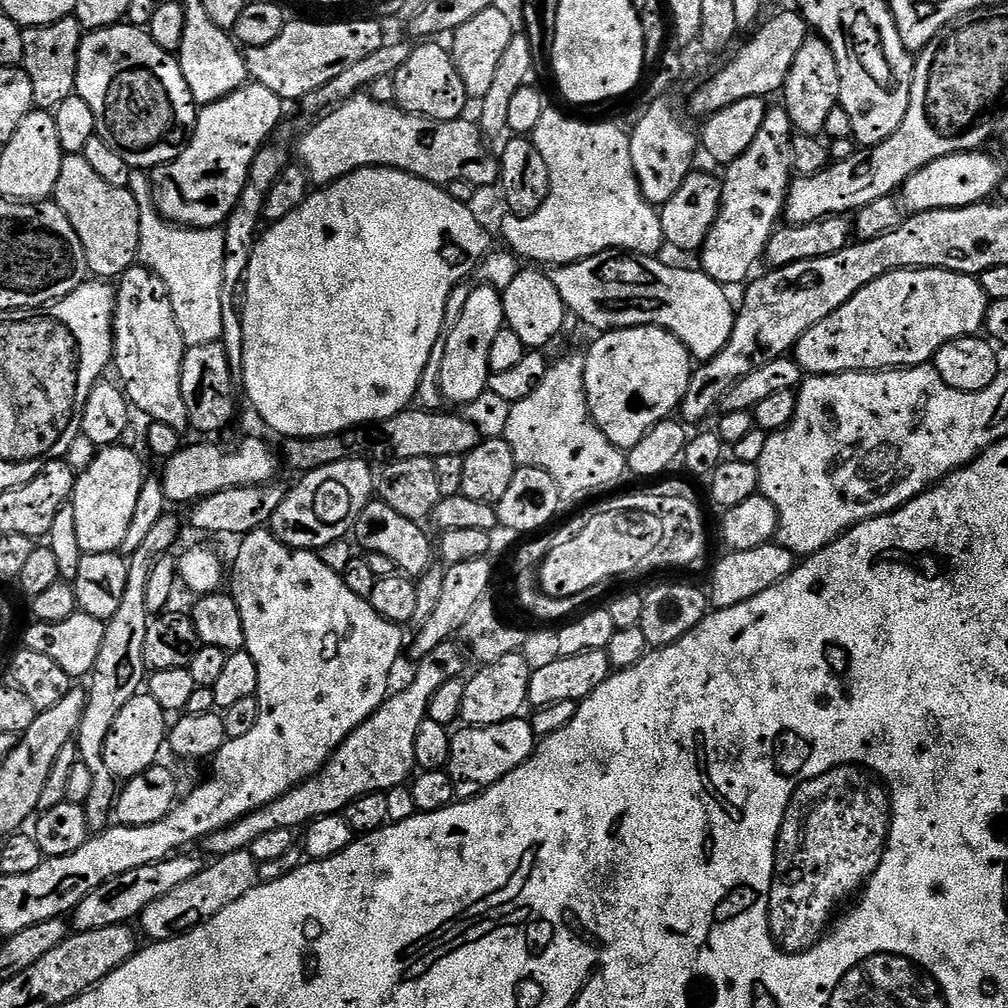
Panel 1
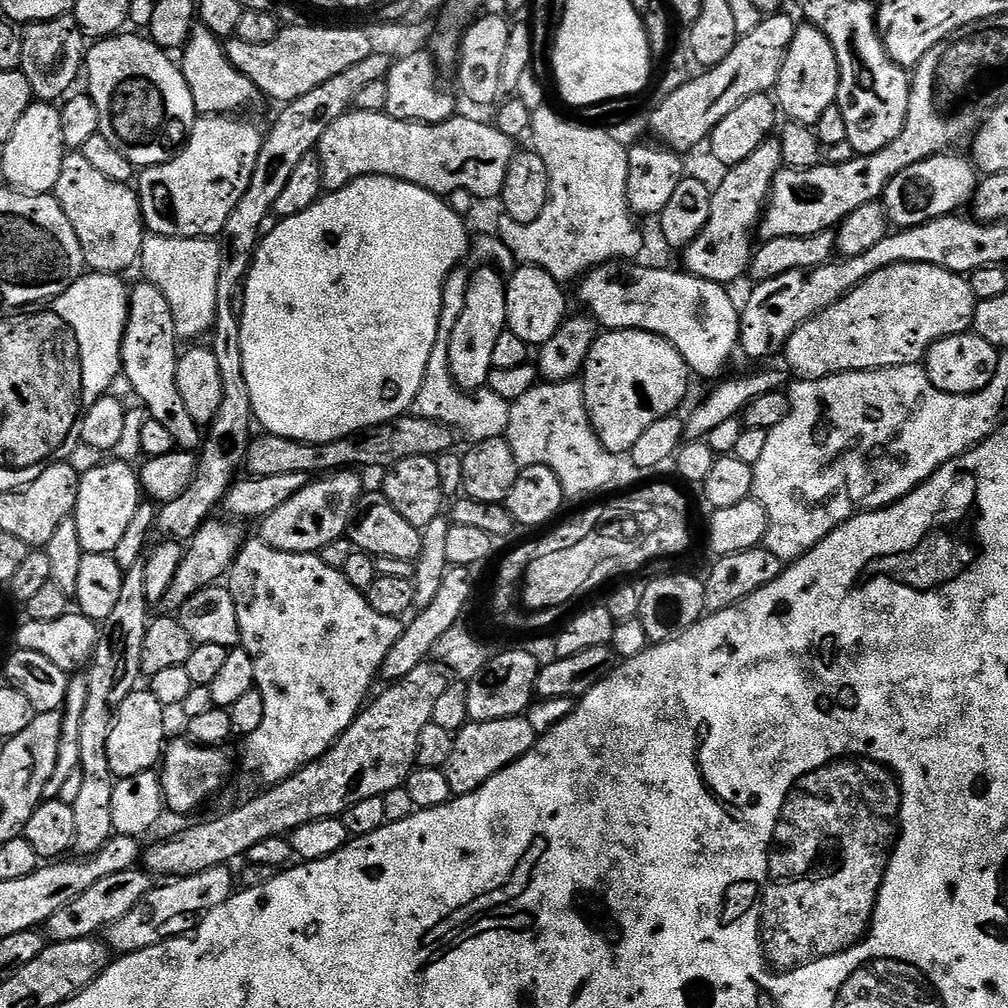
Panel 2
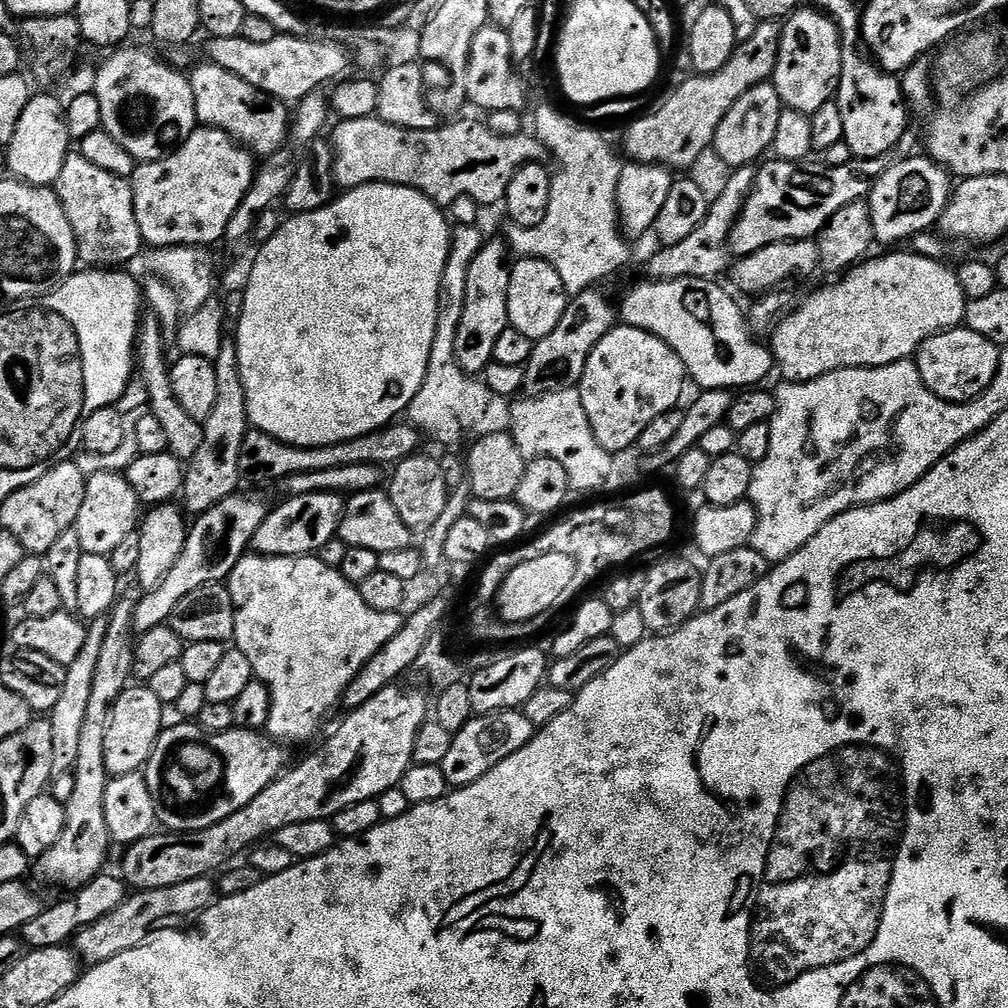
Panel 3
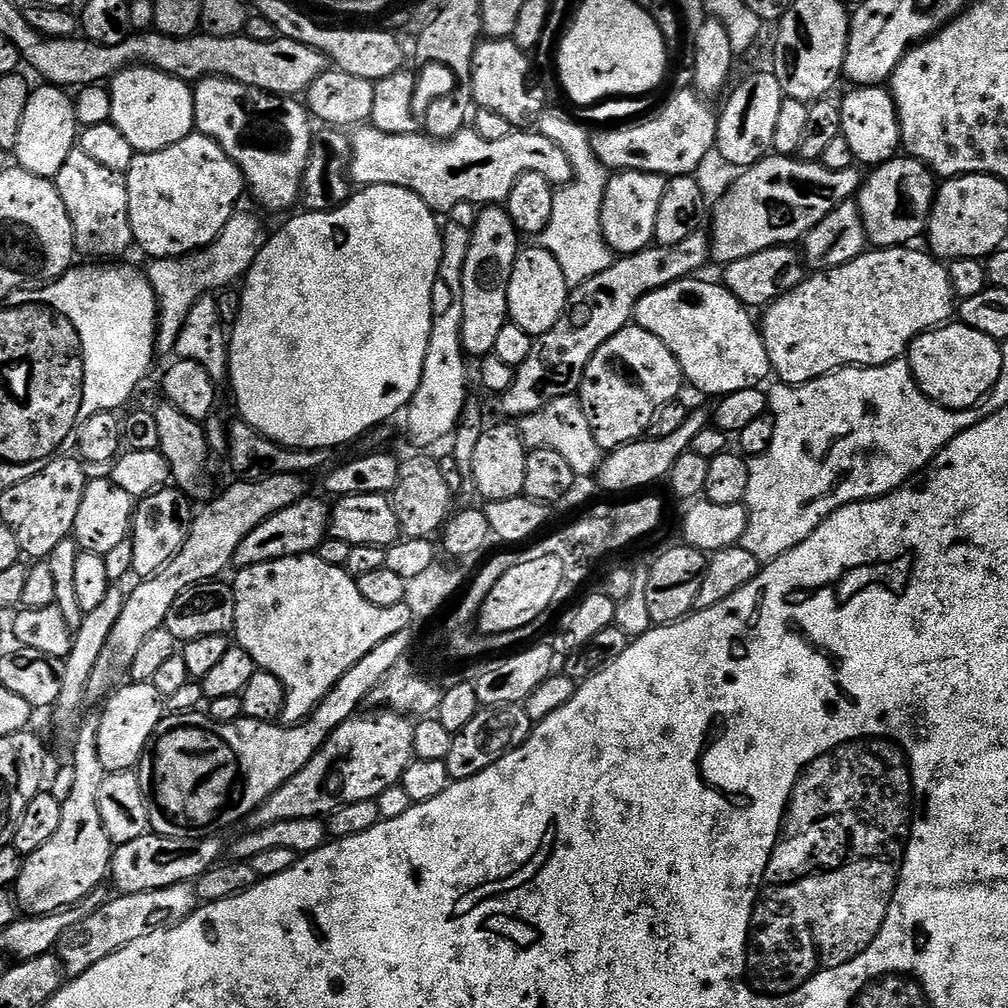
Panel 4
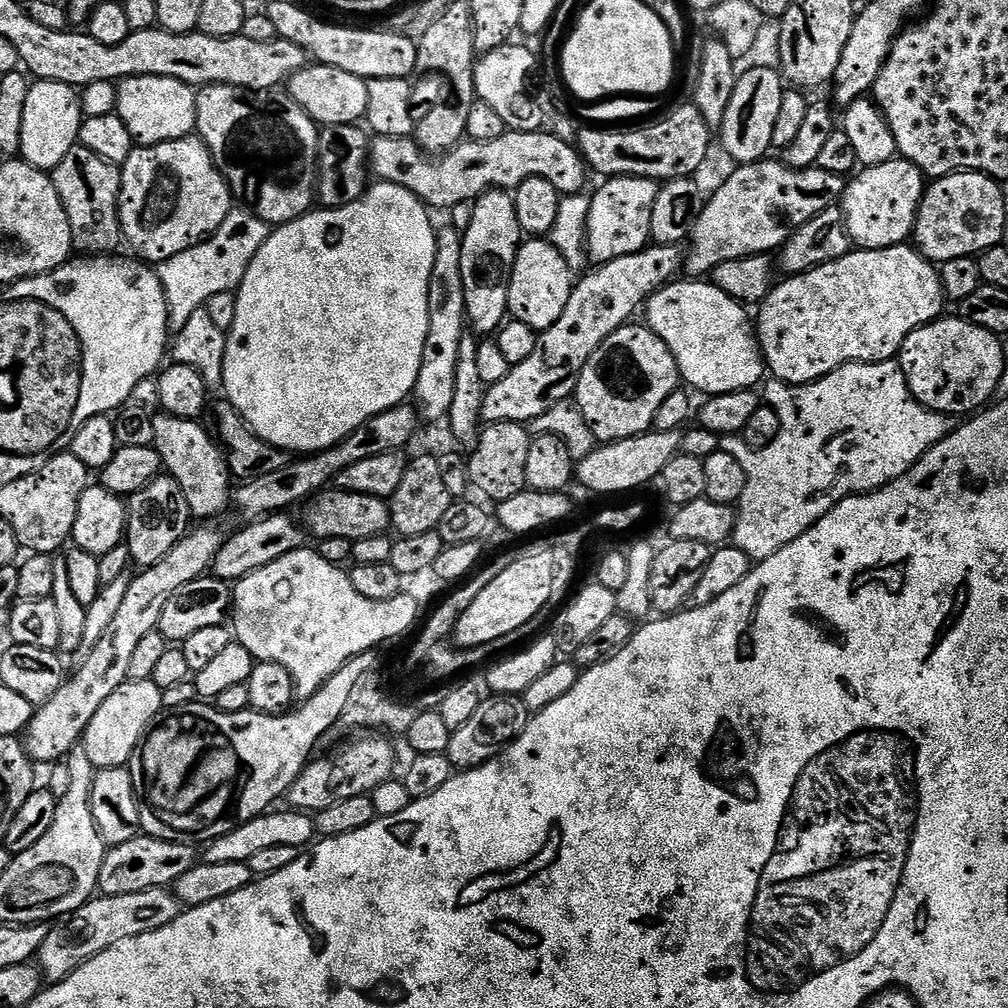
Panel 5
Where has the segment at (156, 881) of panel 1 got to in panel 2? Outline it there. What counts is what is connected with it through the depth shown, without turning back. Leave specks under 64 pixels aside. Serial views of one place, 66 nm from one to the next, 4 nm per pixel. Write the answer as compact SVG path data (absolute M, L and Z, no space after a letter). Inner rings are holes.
M143 867L127 868L122 870L122 874L109 874L107 878L98 878L90 890L78 894L62 910L54 910L54 914L46 925L46 936L53 944L58 942L74 942L75 940L91 940L97 934L103 933L118 918L125 914L130 914L142 898L154 887L154 880Z

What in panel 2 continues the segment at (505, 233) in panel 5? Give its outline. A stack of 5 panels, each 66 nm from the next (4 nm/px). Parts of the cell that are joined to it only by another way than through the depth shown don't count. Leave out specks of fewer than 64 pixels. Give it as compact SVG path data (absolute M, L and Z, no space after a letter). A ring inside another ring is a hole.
M480 266L472 272L472 281L466 290L466 307L462 310L462 318L454 325L454 334L450 334L450 374L458 387L466 392L483 389L488 383L488 375L492 373L494 362L494 345L507 329L505 277L499 276L492 266Z

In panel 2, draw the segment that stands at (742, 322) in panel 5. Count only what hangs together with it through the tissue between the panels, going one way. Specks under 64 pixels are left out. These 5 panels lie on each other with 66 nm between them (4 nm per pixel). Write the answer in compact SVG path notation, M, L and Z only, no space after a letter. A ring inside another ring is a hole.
M640 262L597 264L579 281L580 300L589 308L585 309L592 319L608 330L637 328L655 332L679 350L695 375L723 377L724 367L732 355L737 355L740 342L740 313L728 293L731 291L683 270L671 272L636 263Z

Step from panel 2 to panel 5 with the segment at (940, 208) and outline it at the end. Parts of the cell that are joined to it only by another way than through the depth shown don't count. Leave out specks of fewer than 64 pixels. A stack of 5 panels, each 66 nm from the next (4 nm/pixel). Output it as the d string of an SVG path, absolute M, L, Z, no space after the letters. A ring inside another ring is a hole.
M903 158L882 162L882 166L861 167L847 181L842 197L844 225L848 228L853 245L860 250L882 250L905 243L916 231L916 219L925 187L924 173Z

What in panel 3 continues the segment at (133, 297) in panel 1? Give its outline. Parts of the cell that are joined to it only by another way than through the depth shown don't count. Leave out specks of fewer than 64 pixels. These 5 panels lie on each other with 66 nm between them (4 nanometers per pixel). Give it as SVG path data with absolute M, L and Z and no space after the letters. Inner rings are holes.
M148 314L140 321L140 330L136 334L136 351L134 353L135 363L138 365L138 380L144 383L144 392L148 395L147 407L158 418L158 423L162 425L166 434L168 451L177 456L180 461L191 460L194 454L198 454L198 446L202 446L203 423L190 414L186 414L186 409L178 403L178 398L174 398L174 386L170 386L169 357L164 357L164 339L166 333L156 320L156 317Z

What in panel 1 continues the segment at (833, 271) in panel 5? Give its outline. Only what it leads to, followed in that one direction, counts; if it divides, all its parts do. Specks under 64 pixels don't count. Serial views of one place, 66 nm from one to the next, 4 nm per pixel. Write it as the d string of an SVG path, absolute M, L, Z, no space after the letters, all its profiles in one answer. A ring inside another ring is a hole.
M903 268L870 282L830 318L810 326L796 344L794 358L813 376L918 368L935 361L946 342L977 335L989 303L975 276L941 268Z

